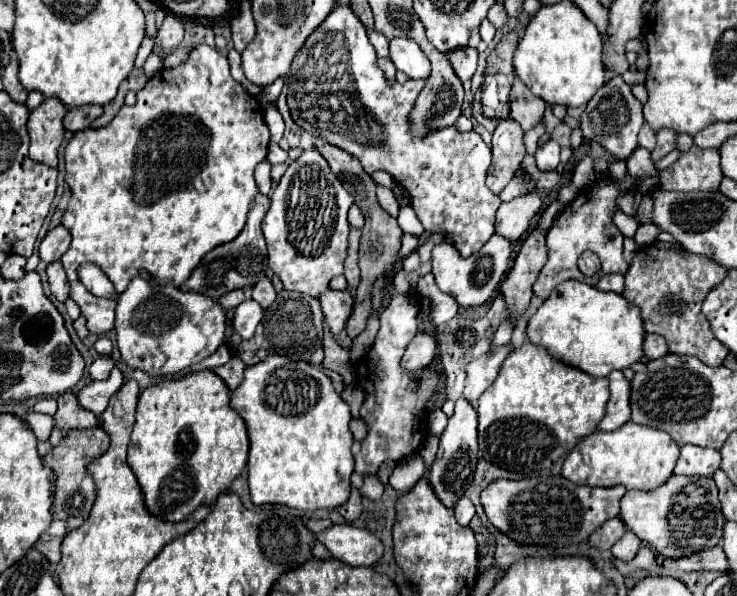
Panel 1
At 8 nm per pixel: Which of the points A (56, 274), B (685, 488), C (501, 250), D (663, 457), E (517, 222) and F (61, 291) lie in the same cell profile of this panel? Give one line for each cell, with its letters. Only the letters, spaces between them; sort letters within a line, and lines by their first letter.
A F
B
C
D
E

